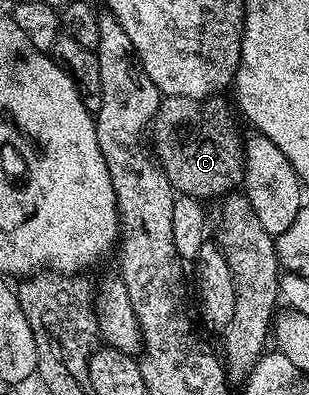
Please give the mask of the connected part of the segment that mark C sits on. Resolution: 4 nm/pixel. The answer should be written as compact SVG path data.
M169 95L160 102L149 128L149 143L159 168L180 196L218 200L242 184L245 135L239 132L240 120L228 103L219 95L206 99Z

